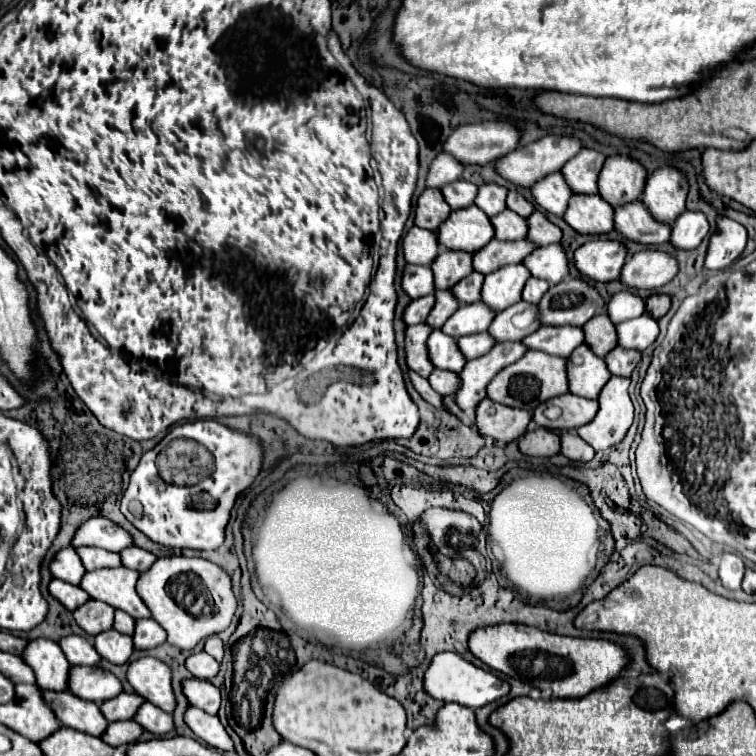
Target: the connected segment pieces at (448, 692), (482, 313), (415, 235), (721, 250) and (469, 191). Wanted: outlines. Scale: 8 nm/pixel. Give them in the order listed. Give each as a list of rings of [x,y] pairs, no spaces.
[[[438,653],[434,655],[426,675],[424,675],[424,689],[440,701],[452,701],[470,709],[480,709],[504,695],[510,693],[510,685],[506,681],[500,681],[496,675],[492,675],[490,671],[476,667],[474,663],[466,661],[464,657],[460,657],[458,653]]]
[[[482,301],[470,303],[470,305],[460,305],[456,309],[456,313],[446,321],[446,325],[442,325],[442,331],[452,337],[482,333],[490,327],[494,317],[496,317],[496,313],[488,305],[482,305]]]
[[[412,227],[406,237],[402,239],[402,249],[404,249],[404,259],[414,265],[430,265],[440,251],[440,243],[434,231],[422,229],[422,227]]]
[[[720,217],[716,233],[710,237],[710,247],[704,267],[710,271],[728,267],[734,259],[740,257],[740,253],[746,247],[746,241],[748,241],[748,233],[744,225],[740,225],[734,219]]]
[[[458,179],[454,183],[448,183],[442,187],[442,195],[446,199],[446,203],[450,203],[450,207],[456,209],[464,209],[470,207],[474,203],[474,197],[478,193],[478,187],[466,179]]]

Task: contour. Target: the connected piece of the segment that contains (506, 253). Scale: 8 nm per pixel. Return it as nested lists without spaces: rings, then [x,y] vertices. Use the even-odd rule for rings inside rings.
[[[492,239],[486,247],[474,253],[474,271],[488,275],[504,265],[522,263],[534,249],[538,249],[538,245],[532,243],[530,239],[518,239],[518,241]]]

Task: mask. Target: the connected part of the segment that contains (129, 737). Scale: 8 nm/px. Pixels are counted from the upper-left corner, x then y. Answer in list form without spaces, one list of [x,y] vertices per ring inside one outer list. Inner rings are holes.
[[[134,719],[130,721],[114,721],[110,723],[110,729],[102,735],[102,741],[112,747],[126,747],[134,743],[144,733],[144,727],[138,725]]]

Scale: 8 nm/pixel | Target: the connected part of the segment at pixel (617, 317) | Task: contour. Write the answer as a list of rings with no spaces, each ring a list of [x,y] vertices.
[[[618,291],[608,301],[606,309],[608,309],[608,317],[612,317],[612,321],[618,325],[622,321],[644,315],[646,313],[646,301],[632,291]]]

